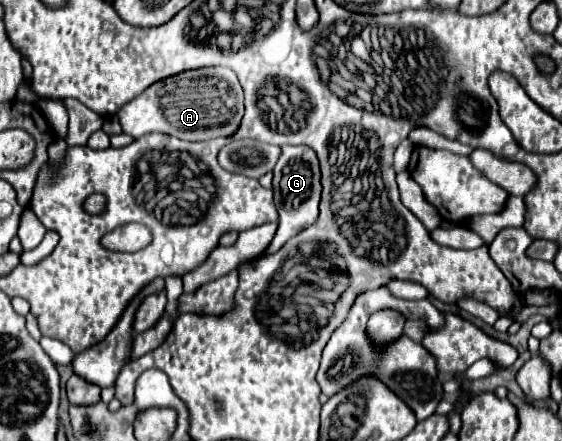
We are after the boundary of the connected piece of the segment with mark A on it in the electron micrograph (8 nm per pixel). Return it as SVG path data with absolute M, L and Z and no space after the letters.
M209 66L187 70L149 86L141 96L119 110L123 132L141 138L151 132L163 132L181 140L209 140L229 136L243 118L243 88L237 74L227 66Z

